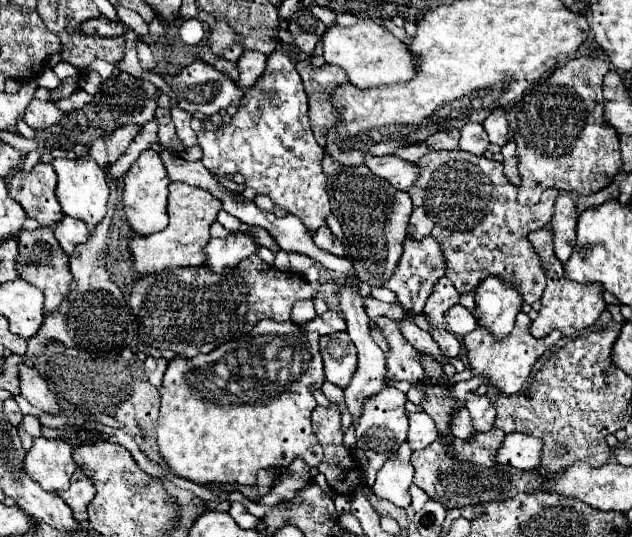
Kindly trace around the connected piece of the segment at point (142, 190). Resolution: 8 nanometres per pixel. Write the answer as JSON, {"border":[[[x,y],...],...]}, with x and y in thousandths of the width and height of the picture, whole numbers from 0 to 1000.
{"border":[[[242,277],[226,281],[223,292],[210,304],[207,318],[198,326],[195,341],[198,341],[198,348],[195,348],[198,404],[207,419],[207,430],[214,430],[217,438],[233,438],[233,434],[248,434],[258,423],[264,423],[261,378],[264,378],[264,348],[267,348],[271,333],[258,311],[252,285]]]}

